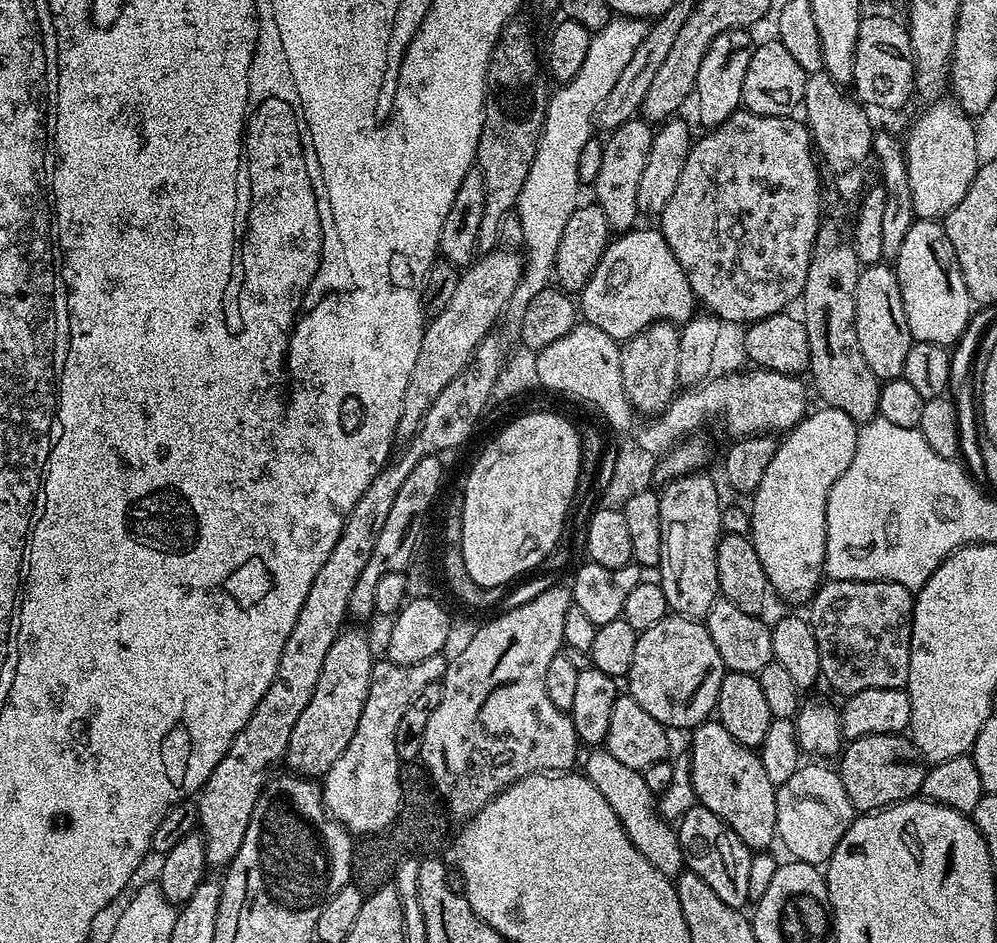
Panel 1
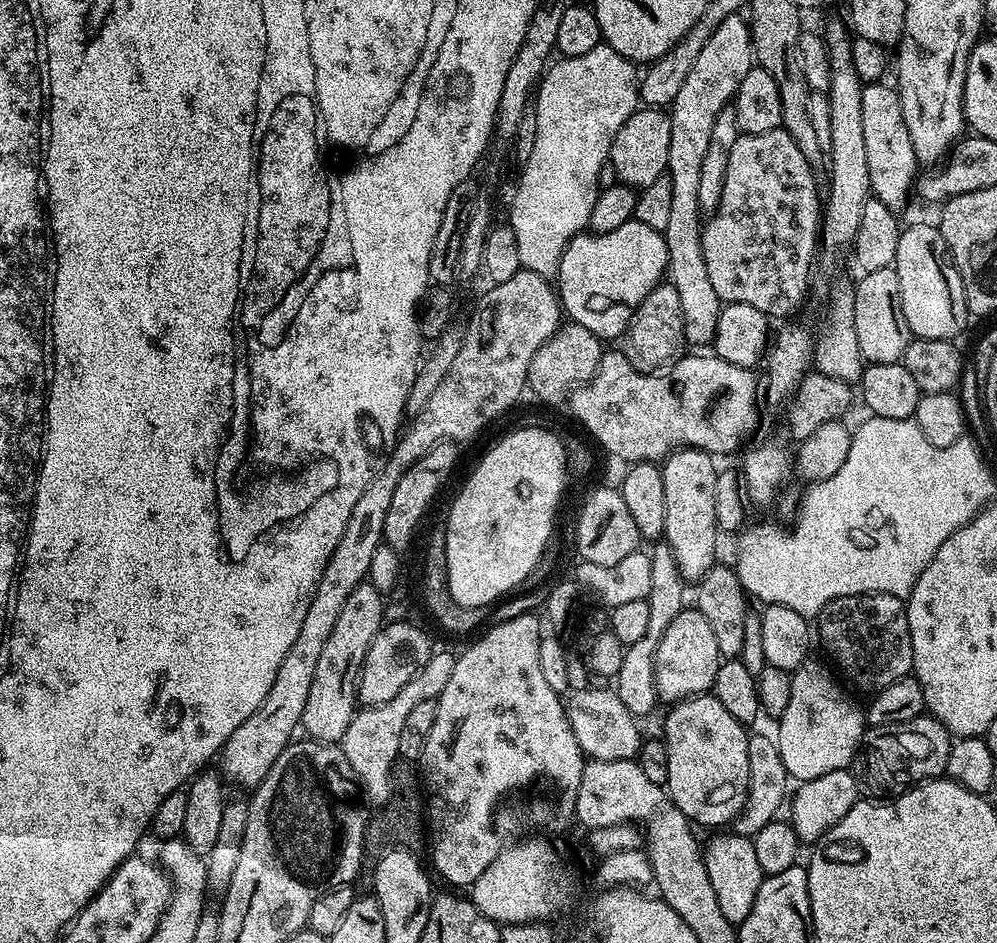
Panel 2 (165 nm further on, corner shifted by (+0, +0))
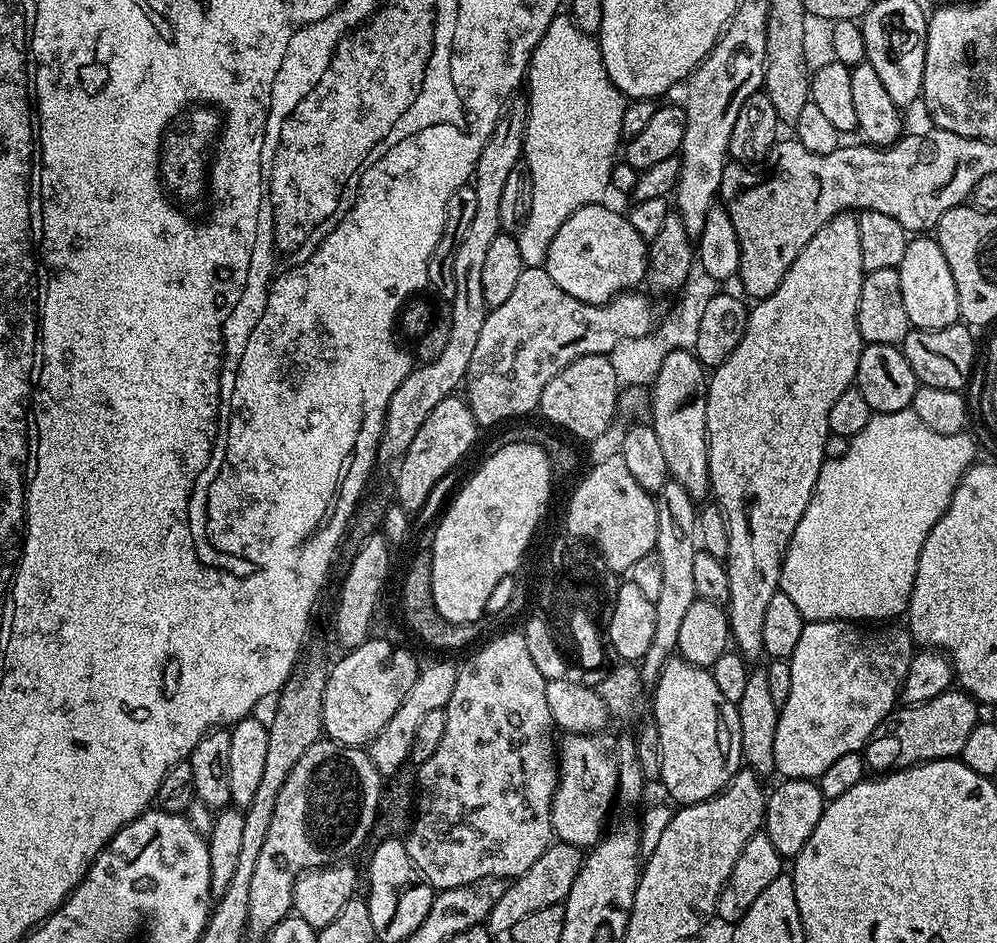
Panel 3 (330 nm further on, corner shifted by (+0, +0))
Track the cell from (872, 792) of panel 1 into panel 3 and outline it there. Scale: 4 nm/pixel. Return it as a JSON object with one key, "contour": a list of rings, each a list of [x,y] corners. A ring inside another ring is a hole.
{"contour":[[[949,690],[930,698],[925,704],[910,704],[897,707],[874,730],[862,755],[869,769],[877,768],[880,774],[887,774],[901,768],[912,768],[928,760],[950,760],[959,757],[966,737],[981,719],[981,709],[963,690]]]}

